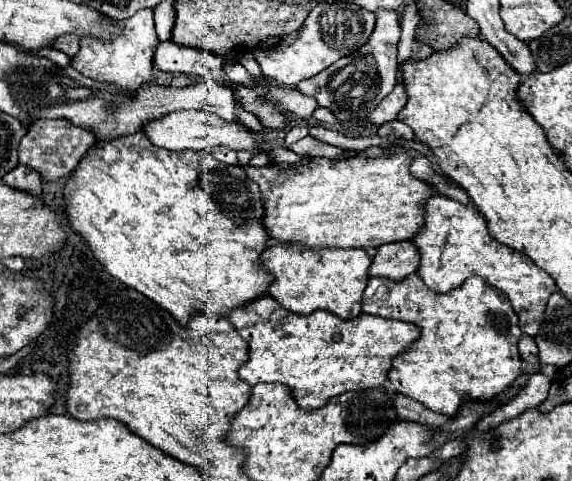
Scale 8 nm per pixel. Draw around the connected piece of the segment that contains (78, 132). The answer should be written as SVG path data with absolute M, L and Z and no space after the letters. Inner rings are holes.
M38 119L38 123L32 123L28 133L22 137L18 147L18 163L26 165L40 173L44 181L60 181L62 177L68 177L82 155L96 143L96 137L82 127L74 127L72 123L58 121L58 119Z

